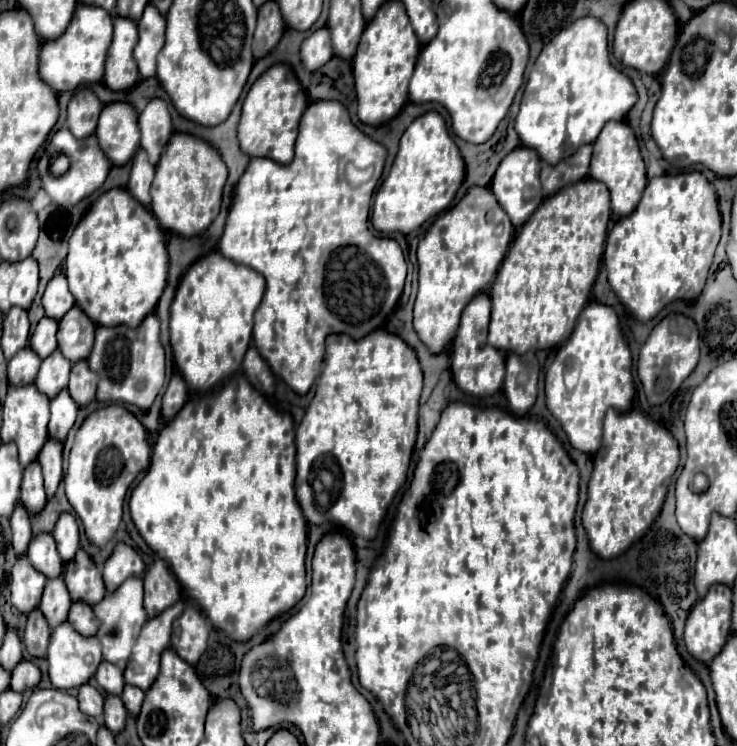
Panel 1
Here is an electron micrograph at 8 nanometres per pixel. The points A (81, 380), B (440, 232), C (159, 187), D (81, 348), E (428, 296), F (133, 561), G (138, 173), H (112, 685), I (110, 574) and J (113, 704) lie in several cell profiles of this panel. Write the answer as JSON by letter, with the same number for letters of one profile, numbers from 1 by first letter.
{"A":1,"B":2,"C":3,"D":4,"E":2,"F":5,"G":6,"H":7,"I":5,"J":8}

